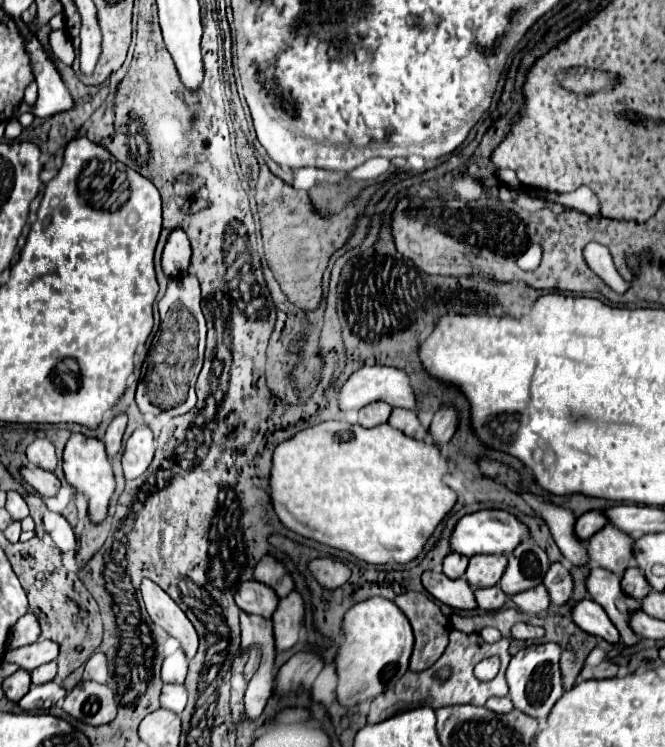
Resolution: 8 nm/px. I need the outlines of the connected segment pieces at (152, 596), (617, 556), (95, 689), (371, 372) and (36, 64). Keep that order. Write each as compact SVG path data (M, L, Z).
M144 579L140 591L142 591L142 599L146 603L146 611L148 611L150 619L156 625L160 625L166 633L176 637L180 641L186 657L192 659L198 649L198 635L196 635L192 623L188 621L188 617L154 581Z
M606 525L604 529L600 529L600 533L594 533L586 541L588 559L592 561L592 565L600 565L602 569L608 569L610 573L622 577L624 569L634 565L632 543L634 539L630 535L624 535L616 527Z
M80 681L62 703L64 713L70 717L98 727L106 725L116 717L116 701L114 691L106 685L94 681Z
M364 367L352 373L338 389L342 411L362 409L374 401L384 401L390 407L414 409L414 393L410 391L408 375L394 367Z
M24 33L24 39L28 41L28 49L30 49L30 41L34 41L32 69L34 69L36 83L38 83L38 101L34 107L34 115L36 117L52 117L58 111L72 109L74 101L72 101L64 81L60 79L60 73L50 63L48 53L38 45L38 39L34 35Z

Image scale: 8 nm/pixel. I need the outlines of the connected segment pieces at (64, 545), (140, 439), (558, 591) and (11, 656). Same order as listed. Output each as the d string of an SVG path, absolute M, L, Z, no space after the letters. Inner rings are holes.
M46 511L44 513L44 529L50 535L50 539L52 539L52 543L58 551L66 553L66 551L76 551L78 549L78 541L74 537L74 531L62 515Z
M146 425L138 427L128 439L122 455L122 467L124 467L126 479L140 477L148 469L154 457L154 451L156 451L156 443L154 443L152 431Z
M562 563L550 565L550 569L544 577L544 585L548 589L548 597L550 597L552 605L562 605L572 595L572 577Z
M40 641L40 643L32 643L20 649L12 649L4 655L4 659L8 663L16 663L20 669L32 671L38 665L50 663L58 657L58 645L54 641Z

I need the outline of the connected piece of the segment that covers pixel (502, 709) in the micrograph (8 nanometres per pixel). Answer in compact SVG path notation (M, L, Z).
M492 697L492 699L488 699L486 701L486 707L490 709L490 711L494 711L494 713L508 713L508 711L512 711L514 707L512 707L512 701L508 699L508 697Z

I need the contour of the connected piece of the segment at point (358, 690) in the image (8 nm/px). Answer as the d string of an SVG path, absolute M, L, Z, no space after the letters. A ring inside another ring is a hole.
M372 597L352 605L342 619L342 635L344 641L334 657L338 673L338 703L342 707L354 707L378 697L382 691L394 687L408 671L414 637L408 619L392 601Z

